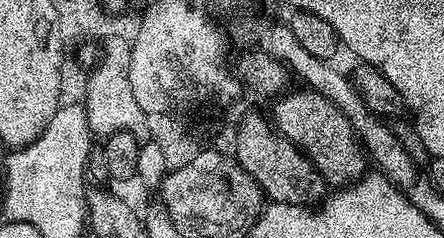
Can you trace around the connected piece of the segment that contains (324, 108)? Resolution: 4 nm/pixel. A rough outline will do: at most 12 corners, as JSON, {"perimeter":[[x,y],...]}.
{"perimeter":[[311,90],[275,97],[276,131],[325,185],[366,172],[346,114]]}

